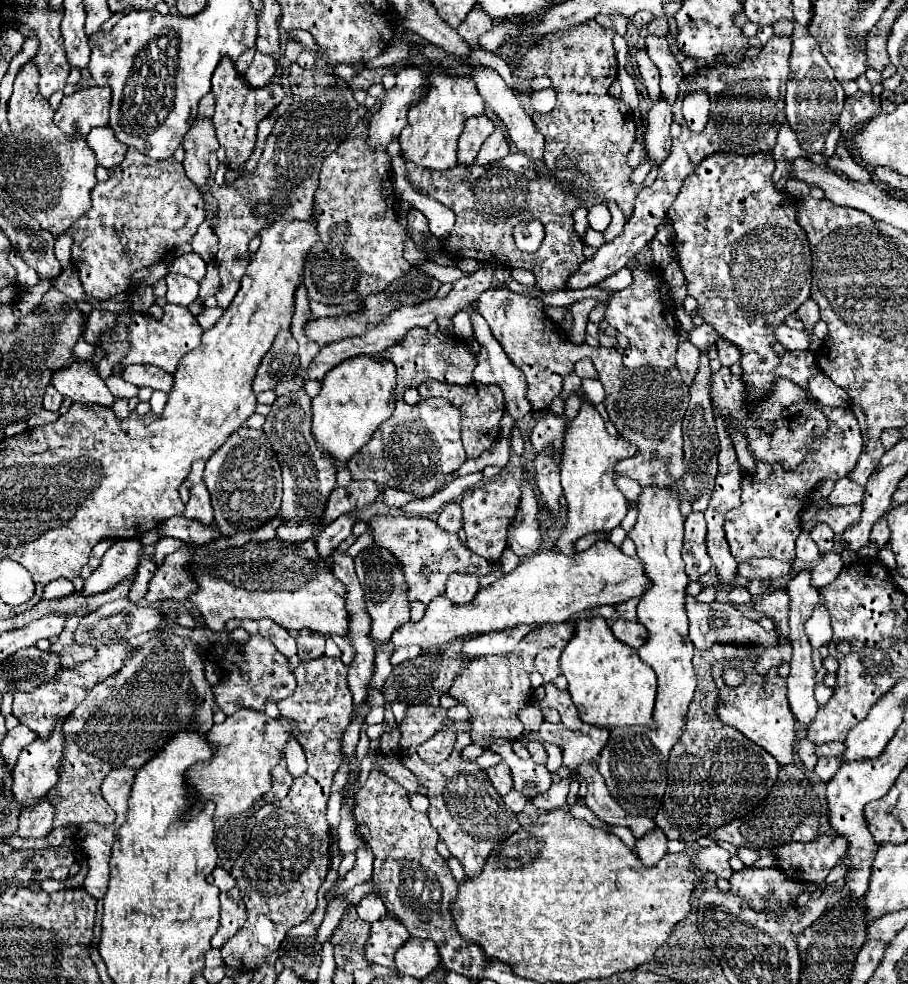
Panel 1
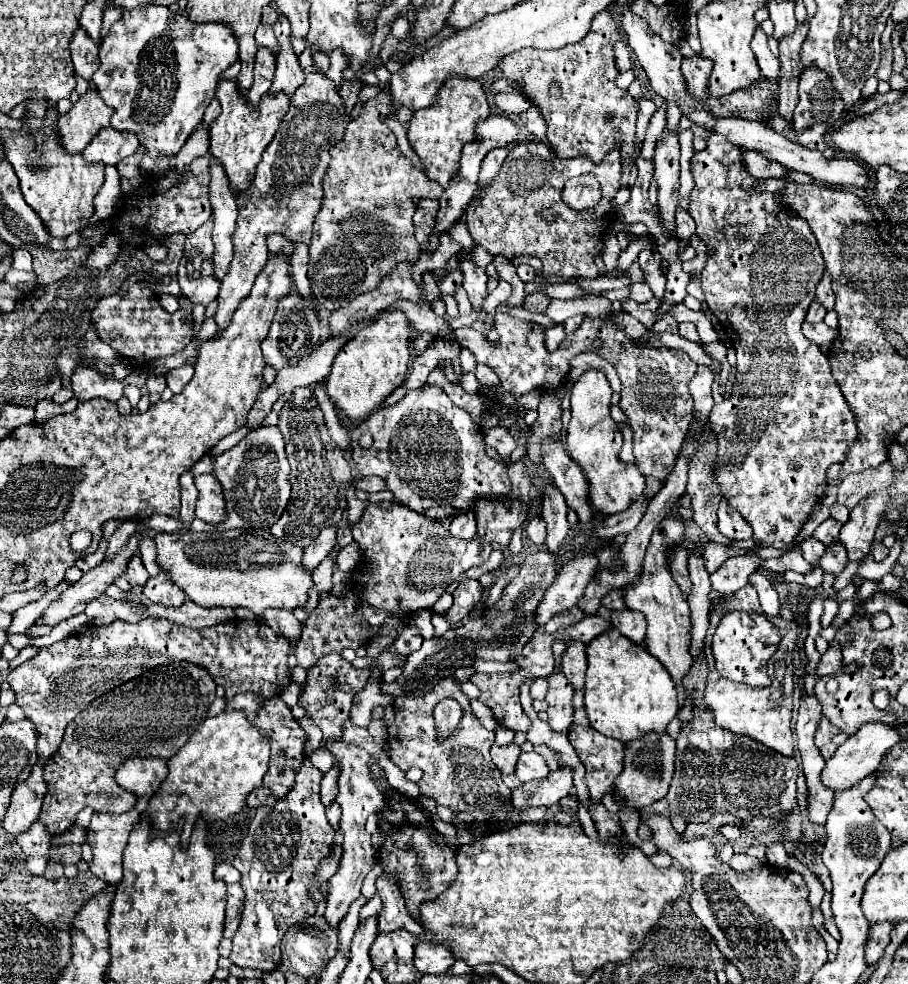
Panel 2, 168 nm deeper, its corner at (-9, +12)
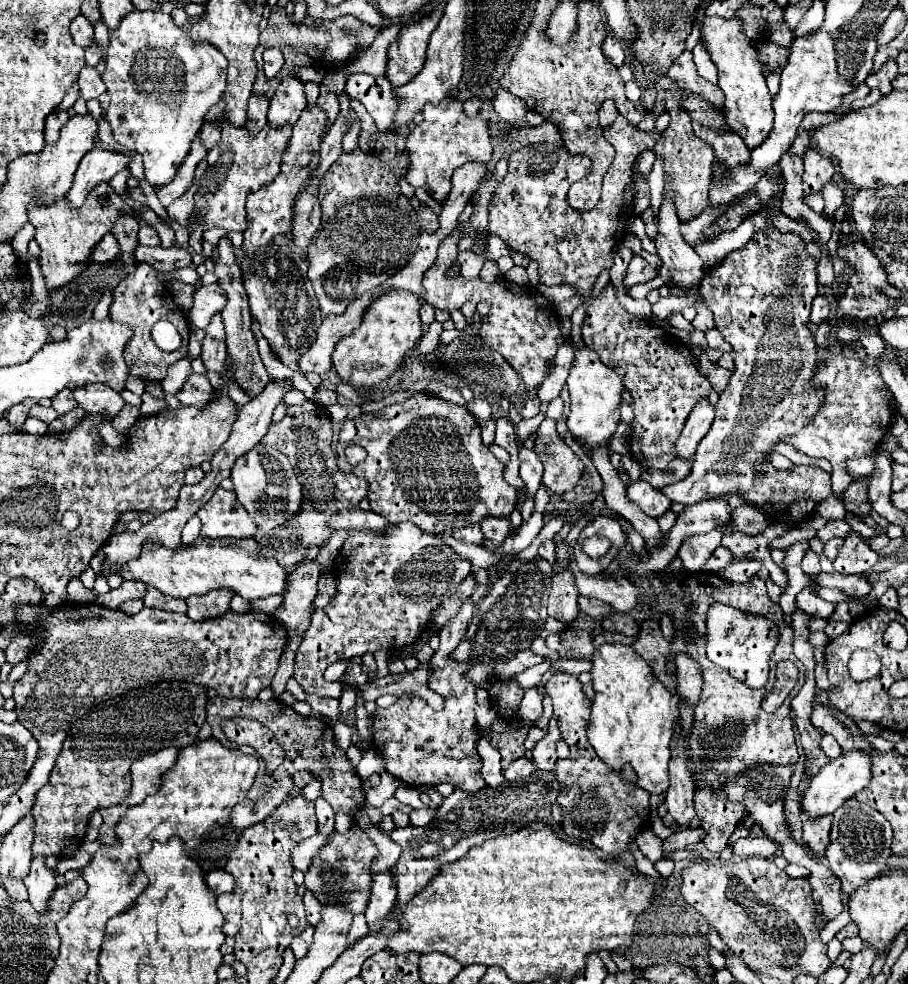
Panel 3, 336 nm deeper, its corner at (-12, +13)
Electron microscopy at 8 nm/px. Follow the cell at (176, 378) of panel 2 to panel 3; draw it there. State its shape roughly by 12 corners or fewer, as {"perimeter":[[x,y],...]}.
{"perimeter":[[191,374],[177,394],[181,404],[205,408],[213,398],[207,376]]}

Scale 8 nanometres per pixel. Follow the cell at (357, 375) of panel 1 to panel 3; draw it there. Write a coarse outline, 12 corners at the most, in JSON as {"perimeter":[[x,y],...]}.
{"perimeter":[[405,290],[371,302],[341,338],[333,366],[353,386],[401,368],[421,340],[421,298]]}

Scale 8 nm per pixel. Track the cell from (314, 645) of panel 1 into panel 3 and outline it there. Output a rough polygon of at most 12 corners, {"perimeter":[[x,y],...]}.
{"perimeter":[[413,522],[351,532],[295,654],[339,660],[415,644],[471,564]]}

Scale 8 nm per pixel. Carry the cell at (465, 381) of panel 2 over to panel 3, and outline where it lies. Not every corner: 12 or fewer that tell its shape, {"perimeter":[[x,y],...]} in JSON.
{"perimeter":[[483,398],[469,402],[467,410],[485,422],[491,418],[491,406]]}

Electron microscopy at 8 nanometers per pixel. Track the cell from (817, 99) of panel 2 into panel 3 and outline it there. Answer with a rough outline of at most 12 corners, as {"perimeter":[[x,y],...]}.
{"perimeter":[[809,148],[803,156],[805,196],[821,192],[835,172],[831,158]]}

